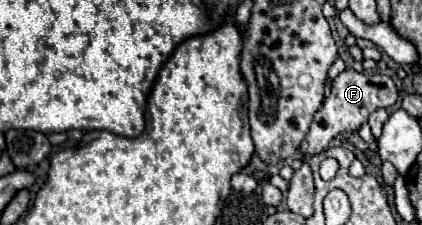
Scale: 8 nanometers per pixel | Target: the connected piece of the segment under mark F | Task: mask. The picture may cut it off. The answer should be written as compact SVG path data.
M353 69L343 71L333 81L331 93L325 99L325 103L321 105L321 109L317 111L317 115L315 115L315 119L311 123L309 135L303 139L299 151L305 157L321 153L323 149L327 149L327 143L335 135L339 135L343 131L349 131L349 133L357 131L373 111L387 109L387 107L395 105L395 101L397 101L397 87L395 87L395 83L393 83L393 79L389 75L383 75L383 73L357 73Z

